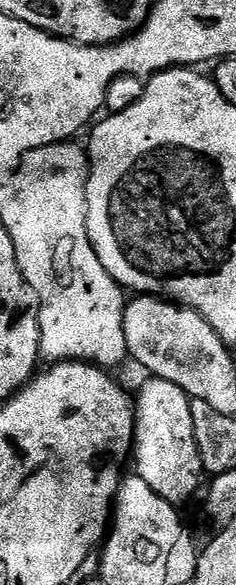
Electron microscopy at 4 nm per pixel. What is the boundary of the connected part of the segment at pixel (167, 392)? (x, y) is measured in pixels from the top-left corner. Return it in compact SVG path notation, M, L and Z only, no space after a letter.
M149 377L135 397L134 450L135 473L169 504L181 507L201 485L205 475L198 443L195 441L190 397L179 385Z

